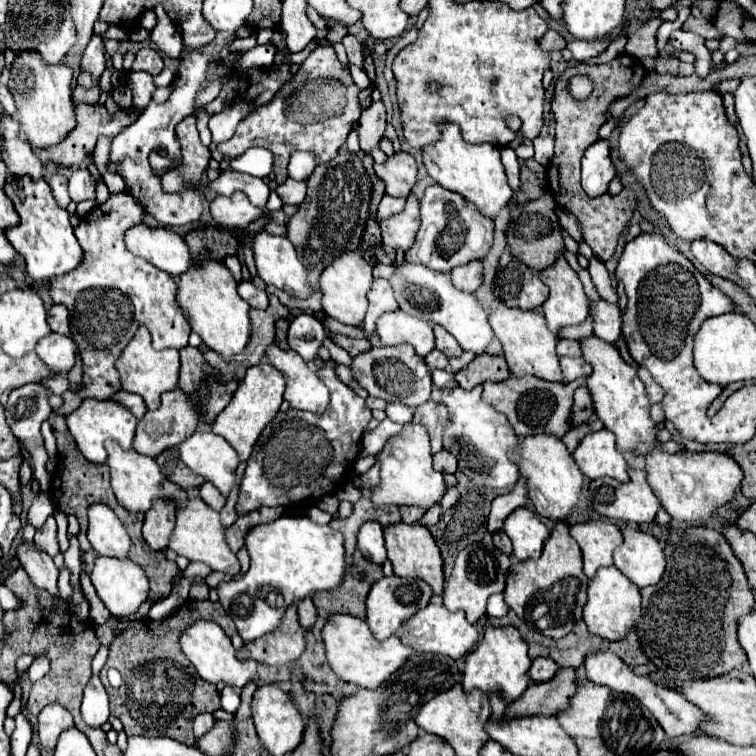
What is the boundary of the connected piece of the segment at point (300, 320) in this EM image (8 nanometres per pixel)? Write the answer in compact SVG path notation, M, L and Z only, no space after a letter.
M308 313L298 315L288 329L288 345L294 349L304 361L316 361L322 341L326 339L324 325Z

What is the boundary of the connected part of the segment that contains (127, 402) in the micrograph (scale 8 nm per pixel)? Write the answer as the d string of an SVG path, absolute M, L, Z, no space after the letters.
M118 391L114 393L114 397L110 397L112 401L118 401L120 405L124 405L132 415L136 415L138 419L142 419L142 415L146 413L146 405L144 405L144 399L140 395L130 395L126 391Z

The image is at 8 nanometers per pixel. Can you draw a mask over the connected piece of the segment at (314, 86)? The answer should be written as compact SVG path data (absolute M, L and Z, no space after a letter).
M320 45L306 57L298 73L274 95L274 99L242 119L234 137L218 143L218 149L230 157L238 157L254 145L270 149L274 153L276 181L284 183L292 151L312 151L320 163L336 157L362 113L358 95L360 89L354 85L348 65L338 61L332 45Z

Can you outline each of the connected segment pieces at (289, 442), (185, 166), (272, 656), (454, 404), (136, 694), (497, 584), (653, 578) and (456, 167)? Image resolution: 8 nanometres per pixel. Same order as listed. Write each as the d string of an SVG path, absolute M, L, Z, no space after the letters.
M328 361L324 369L318 371L322 383L330 389L330 405L326 409L324 415L314 415L308 411L296 411L296 409L288 409L288 411L280 411L266 427L264 433L258 437L252 455L248 459L248 467L242 475L242 483L240 483L240 495L238 495L238 503L236 503L236 515L248 515L260 507L290 507L294 503L304 503L304 505L312 505L316 503L320 497L330 495L338 489L338 485L342 487L348 479L348 475L352 473L352 467L356 463L358 457L358 445L360 445L360 437L362 431L366 429L368 421L372 419L370 409L366 407L364 399L358 397L350 387L346 387L338 375L334 373L334 363Z
M188 115L184 121L180 121L176 127L176 135L182 145L182 163L174 169L168 169L160 177L162 189L166 193L180 193L186 187L198 191L200 179L210 161L210 149L204 147L200 141L196 129L196 117Z
M290 605L282 619L280 629L244 645L236 653L236 657L240 661L254 659L254 661L270 665L270 667L280 667L280 665L294 663L304 653L304 649L306 649L304 629L298 623L296 605Z
M482 385L466 391L466 389L444 389L442 403L450 409L452 427L444 433L444 447L456 453L458 469L468 475L476 485L492 487L492 489L506 489L514 487L518 481L518 465L510 459L510 451L518 447L518 435L514 433L508 419L498 413L490 403L482 399Z
M190 599L164 621L136 621L132 627L124 629L124 633L112 643L108 661L102 671L106 673L110 667L118 669L122 675L122 685L120 689L112 689L106 681L104 687L110 695L110 711L112 715L122 719L124 733L128 737L170 737L182 741L184 745L194 745L194 717L220 709L220 695L216 691L216 685L202 681L194 665L186 659L180 649L180 635L186 631L188 625L204 619L204 613L208 613L208 621L214 621L224 631L232 631L232 635L236 635L236 625L226 615L220 603L212 603L210 599Z
M482 539L482 541L476 541L472 545L466 545L458 553L452 575L450 575L448 585L444 589L446 609L450 609L450 611L462 609L466 613L466 619L470 623L476 623L478 619L482 619L486 615L488 597L504 591L510 567L512 567L512 559L506 553L502 553L500 549L496 549L490 539Z
M624 529L622 533L624 543L614 551L614 565L640 589L656 585L666 567L662 545L636 529Z
M452 123L444 125L440 141L436 145L428 145L426 149L422 149L422 153L424 153L424 165L428 175L444 189L460 193L462 197L466 197L466 201L474 203L484 217L494 219L500 207L504 207L514 195L514 191L508 185L504 167L500 163L500 149L496 149L490 143L480 143L480 145L466 143L462 139L458 125Z

